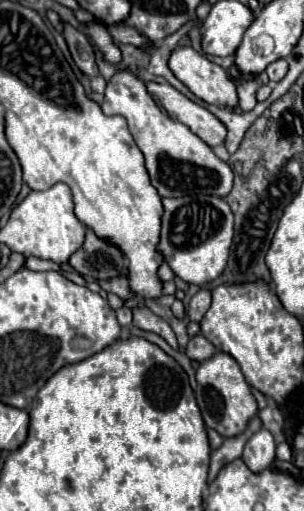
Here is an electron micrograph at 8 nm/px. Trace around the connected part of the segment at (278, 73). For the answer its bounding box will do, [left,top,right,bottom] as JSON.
[265,59,287,83]

